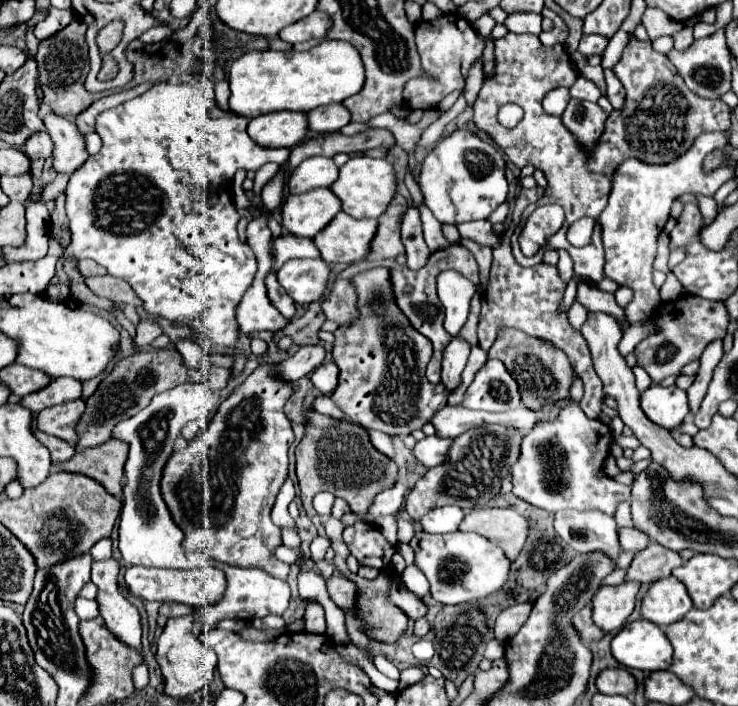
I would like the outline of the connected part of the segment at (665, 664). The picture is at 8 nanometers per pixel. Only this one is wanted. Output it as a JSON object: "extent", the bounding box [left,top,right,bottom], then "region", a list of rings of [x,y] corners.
{"extent":[610,619,673,673],"region":[[[646,619],[626,625],[612,639],[610,647],[618,663],[646,673],[668,669],[673,657],[672,645],[664,637],[664,631]]]}

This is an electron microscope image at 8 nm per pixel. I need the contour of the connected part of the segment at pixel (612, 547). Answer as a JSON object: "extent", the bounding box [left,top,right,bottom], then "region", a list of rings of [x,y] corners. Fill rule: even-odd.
{"extent":[554,511,618,559],"region":[[[558,511],[554,529],[578,553],[600,549],[612,559],[618,557],[618,525],[614,517],[600,511]]]}

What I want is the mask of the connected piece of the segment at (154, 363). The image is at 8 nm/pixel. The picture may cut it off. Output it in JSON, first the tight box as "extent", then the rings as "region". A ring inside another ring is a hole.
{"extent":[34,349,228,463],"region":[[[160,349],[160,351],[150,351],[150,353],[134,353],[134,355],[128,355],[124,359],[120,359],[114,369],[102,379],[102,383],[98,385],[96,393],[92,397],[86,399],[86,409],[78,421],[78,443],[74,447],[70,447],[68,443],[64,443],[62,439],[56,439],[48,433],[42,433],[38,429],[34,429],[34,437],[44,445],[48,447],[50,451],[50,459],[52,463],[60,463],[60,461],[68,461],[72,455],[74,455],[74,449],[76,451],[84,451],[88,447],[98,447],[100,443],[108,441],[112,437],[112,429],[116,427],[116,423],[124,421],[124,419],[130,419],[134,417],[138,411],[142,411],[156,393],[162,393],[162,391],[168,391],[176,385],[182,385],[182,383],[198,383],[198,381],[208,381],[210,389],[212,391],[222,391],[228,383],[228,369],[222,369],[222,367],[212,367],[208,363],[208,357],[202,355],[202,367],[200,369],[188,369],[180,357],[178,351],[168,351],[168,349]]]}

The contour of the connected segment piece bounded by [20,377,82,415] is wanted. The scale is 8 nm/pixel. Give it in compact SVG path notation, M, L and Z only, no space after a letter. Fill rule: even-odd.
M58 377L58 379L52 379L50 385L46 385L44 389L40 389L38 393L22 397L20 405L26 407L26 409L30 409L36 415L36 413L40 413L46 407L78 399L80 393L82 393L82 383L78 379Z

